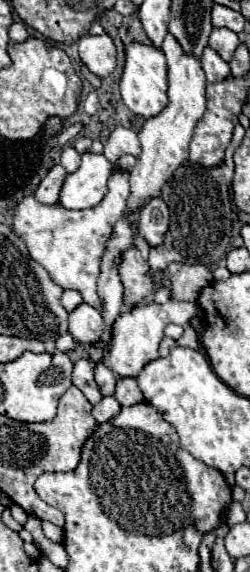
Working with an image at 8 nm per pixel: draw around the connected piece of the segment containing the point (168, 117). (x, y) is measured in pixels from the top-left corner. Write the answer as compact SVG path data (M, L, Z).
M167 33L165 41L161 45L165 57L167 57L167 77L169 77L169 103L167 107L147 119L143 123L143 129L139 133L141 141L141 155L137 157L137 165L131 169L131 195L129 195L129 211L143 207L149 199L157 197L161 193L163 183L173 175L173 171L189 159L189 141L193 137L193 127L203 117L205 111L205 73L201 67L199 57L189 55L183 51L181 43Z

